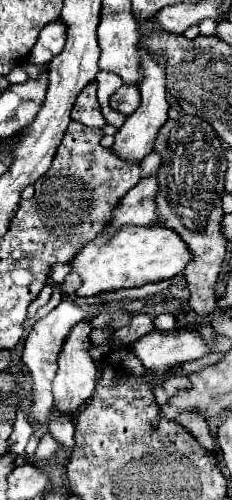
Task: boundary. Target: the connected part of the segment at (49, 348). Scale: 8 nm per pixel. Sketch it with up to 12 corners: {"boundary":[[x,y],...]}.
{"boundary":[[64,299],[34,323],[22,363],[32,377],[28,421],[46,427],[54,411],[58,353],[86,313]]}

